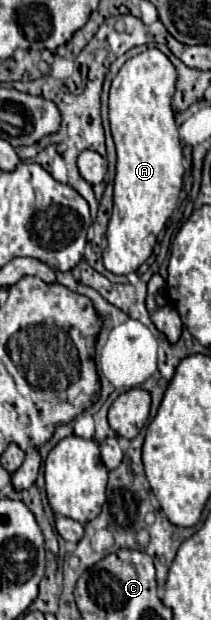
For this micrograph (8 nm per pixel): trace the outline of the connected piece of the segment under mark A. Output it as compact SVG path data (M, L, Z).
M146 49L128 59L111 83L108 114L118 161L104 267L114 275L136 271L152 255L158 233L176 209L176 199L182 189L184 157L172 111L174 85L176 69L158 49Z

